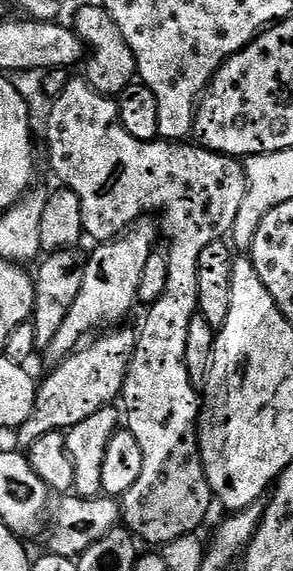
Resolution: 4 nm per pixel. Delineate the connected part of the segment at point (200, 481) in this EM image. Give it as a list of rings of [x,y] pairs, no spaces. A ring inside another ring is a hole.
[[[70,77],[57,98],[48,103],[49,115],[45,118],[45,150],[49,153],[49,166],[58,178],[60,185],[75,195],[79,212],[83,212],[83,231],[94,239],[94,243],[109,242],[129,229],[139,218],[152,215],[152,210],[161,213],[159,230],[169,241],[167,253],[167,288],[159,300],[148,307],[149,315],[139,326],[137,346],[129,361],[129,371],[119,399],[123,411],[124,429],[139,440],[143,451],[143,472],[139,480],[126,494],[121,495],[121,521],[125,529],[142,543],[150,542],[150,547],[163,548],[179,536],[197,534],[204,524],[209,509],[215,506],[213,490],[201,463],[201,443],[199,441],[198,387],[191,384],[187,372],[187,327],[199,312],[197,309],[197,265],[199,252],[207,244],[220,242],[233,229],[235,212],[243,202],[245,191],[245,167],[238,159],[205,150],[196,144],[182,144],[177,140],[140,142],[131,136],[117,120],[117,104],[114,99],[105,98],[84,77]]]

